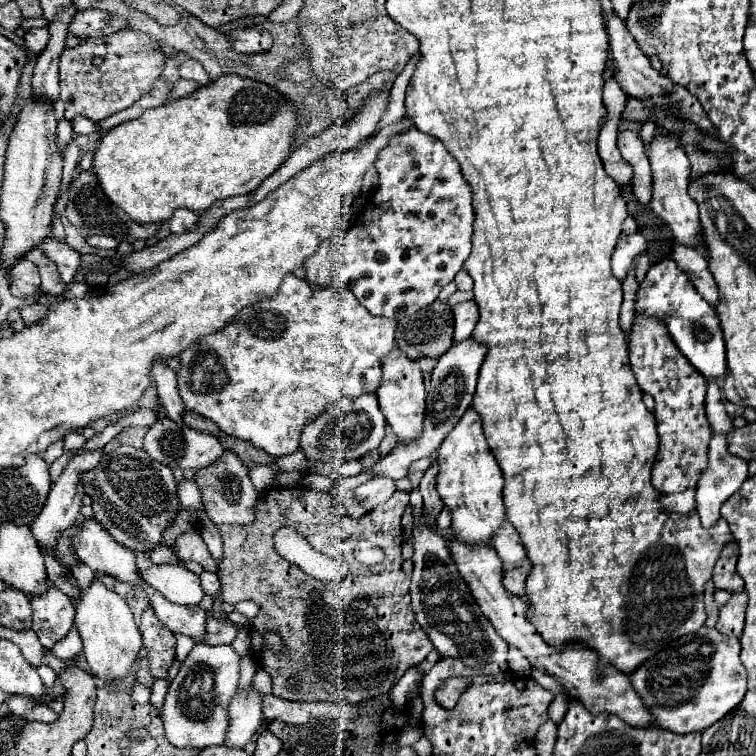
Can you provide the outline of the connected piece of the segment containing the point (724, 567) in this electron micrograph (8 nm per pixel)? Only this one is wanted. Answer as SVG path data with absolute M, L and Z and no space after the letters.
M733 540L723 548L721 558L715 564L715 572L713 572L715 588L727 590L727 592L743 592L745 590L745 582L735 570L737 556L739 556L739 544Z

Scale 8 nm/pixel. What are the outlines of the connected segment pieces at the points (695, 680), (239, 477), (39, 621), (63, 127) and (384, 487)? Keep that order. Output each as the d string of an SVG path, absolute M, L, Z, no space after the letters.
M703 626L645 660L629 674L629 680L653 716L655 726L677 734L703 732L703 728L731 712L747 692L747 672L739 660L739 650L737 638Z
M225 450L221 458L215 460L213 464L195 470L193 480L201 490L205 512L213 524L217 526L219 524L251 524L251 520L255 520L255 502L259 498L259 492L253 488L247 474L249 474L249 468L231 450Z
M47 578L47 590L31 596L31 606L33 606L33 630L37 632L39 642L49 650L73 626L75 616L73 600Z
M59 120L59 124L57 124L57 132L55 132L55 142L57 142L57 148L59 148L57 152L59 152L61 156L65 156L71 138L73 138L71 122L67 122L67 120Z
M373 478L373 480L357 486L353 490L353 494L365 510L373 510L377 504L387 502L395 490L397 488L391 478Z

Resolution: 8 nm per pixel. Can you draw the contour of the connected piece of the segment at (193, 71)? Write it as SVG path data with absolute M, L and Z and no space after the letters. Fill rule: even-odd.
M185 60L181 66L179 66L179 74L181 78L191 78L195 80L197 84L207 84L209 82L209 76L205 74L203 66L197 62L197 60Z

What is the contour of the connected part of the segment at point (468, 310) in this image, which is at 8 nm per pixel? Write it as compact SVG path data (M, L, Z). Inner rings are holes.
M473 300L455 304L455 306L451 306L451 310L453 310L453 318L455 318L453 340L455 340L455 342L463 342L463 340L467 340L467 338L471 336L475 324L477 324L479 312L477 312Z

